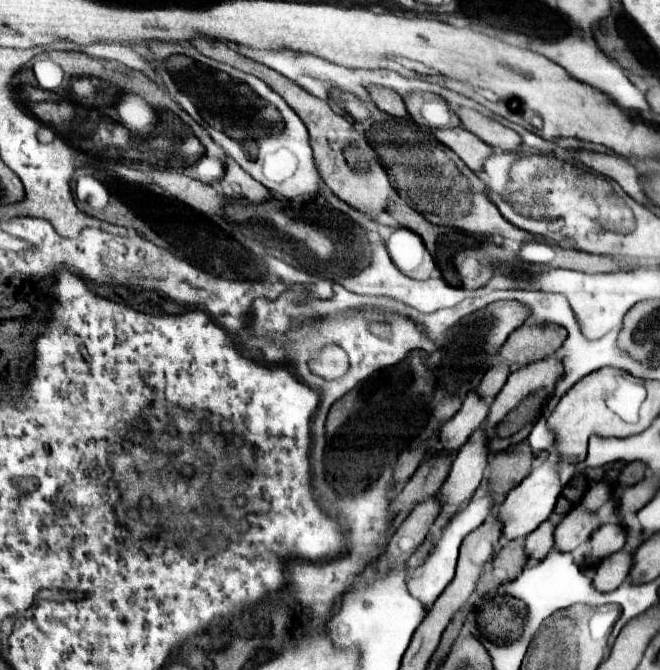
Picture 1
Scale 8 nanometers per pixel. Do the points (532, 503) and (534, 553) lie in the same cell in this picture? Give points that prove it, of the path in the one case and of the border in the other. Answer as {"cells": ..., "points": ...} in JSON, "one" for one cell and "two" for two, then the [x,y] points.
{"cells":"two","points":[[524,540],[543,521],[550,519],[554,515]]}

